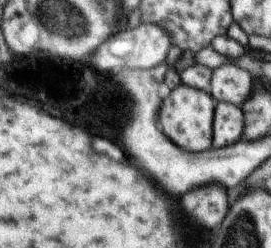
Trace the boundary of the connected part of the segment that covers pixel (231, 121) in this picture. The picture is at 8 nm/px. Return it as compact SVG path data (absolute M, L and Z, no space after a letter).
M218 102L212 123L212 147L232 145L241 139L244 125L242 110L228 102Z

